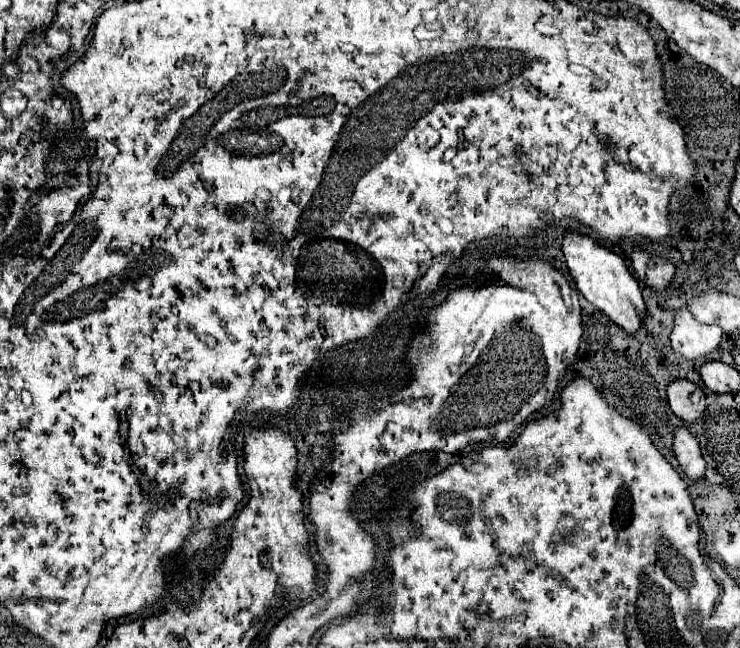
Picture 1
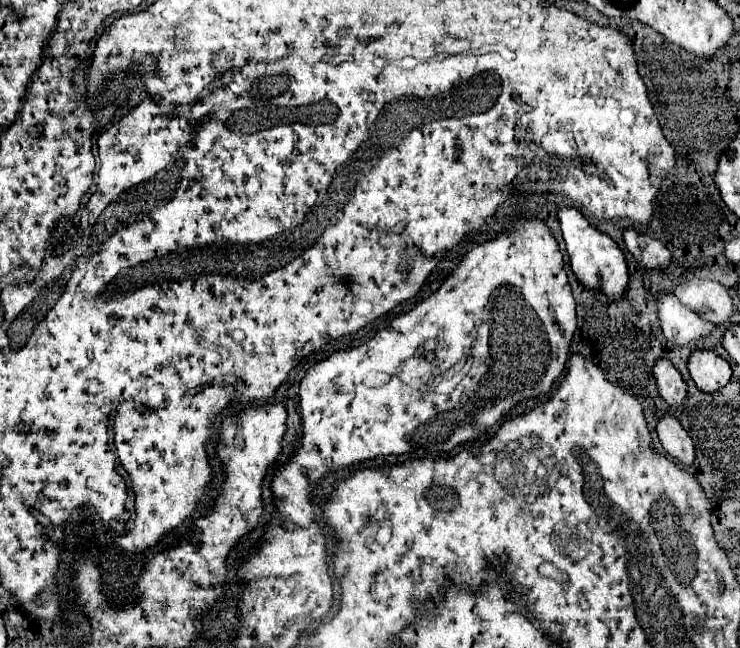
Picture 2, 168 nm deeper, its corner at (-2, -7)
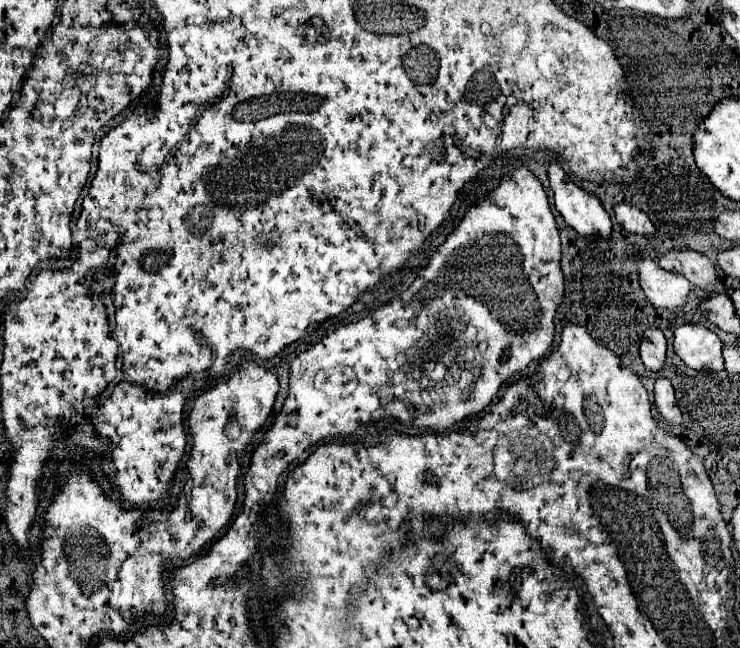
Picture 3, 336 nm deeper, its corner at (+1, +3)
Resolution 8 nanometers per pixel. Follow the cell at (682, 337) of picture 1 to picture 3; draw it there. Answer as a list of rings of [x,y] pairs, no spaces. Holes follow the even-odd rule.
[[[639,260],[639,284],[655,310],[677,310],[687,302],[691,284],[675,272],[663,270],[655,260]]]

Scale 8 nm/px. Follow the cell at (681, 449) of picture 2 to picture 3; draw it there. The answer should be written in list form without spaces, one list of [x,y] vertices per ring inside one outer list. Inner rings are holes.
[[[659,378],[655,382],[655,406],[669,424],[681,424],[681,410],[675,402],[675,392],[667,378]]]

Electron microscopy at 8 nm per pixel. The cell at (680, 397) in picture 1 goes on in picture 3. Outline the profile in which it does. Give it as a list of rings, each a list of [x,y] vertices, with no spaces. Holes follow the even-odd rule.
[[[659,328],[645,330],[645,336],[639,346],[639,354],[641,354],[645,368],[649,368],[653,372],[663,368],[663,364],[665,364],[665,336]]]

